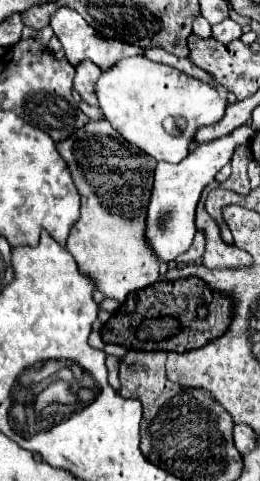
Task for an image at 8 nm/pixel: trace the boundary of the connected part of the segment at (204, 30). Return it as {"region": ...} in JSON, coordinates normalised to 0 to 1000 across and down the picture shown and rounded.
{"region":[[[750,37],[742,42],[742,67],[773,79],[812,79],[812,50],[788,42],[788,37]]]}

